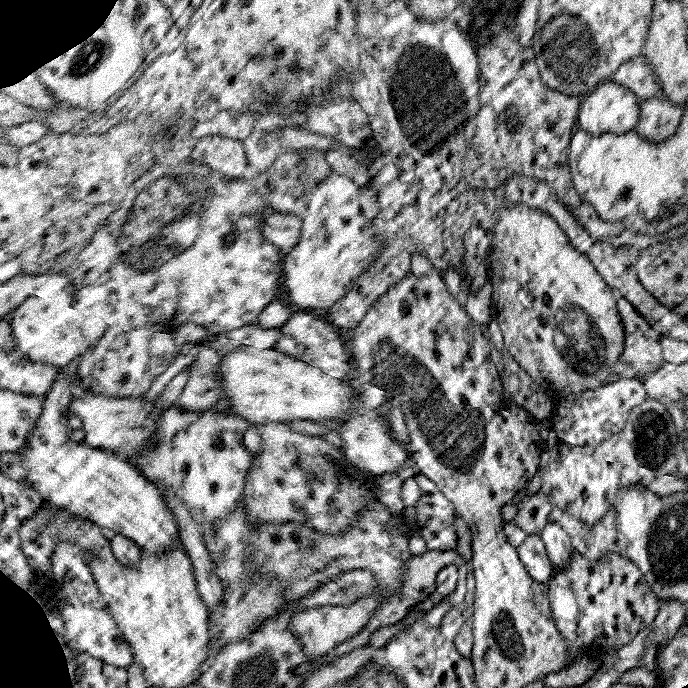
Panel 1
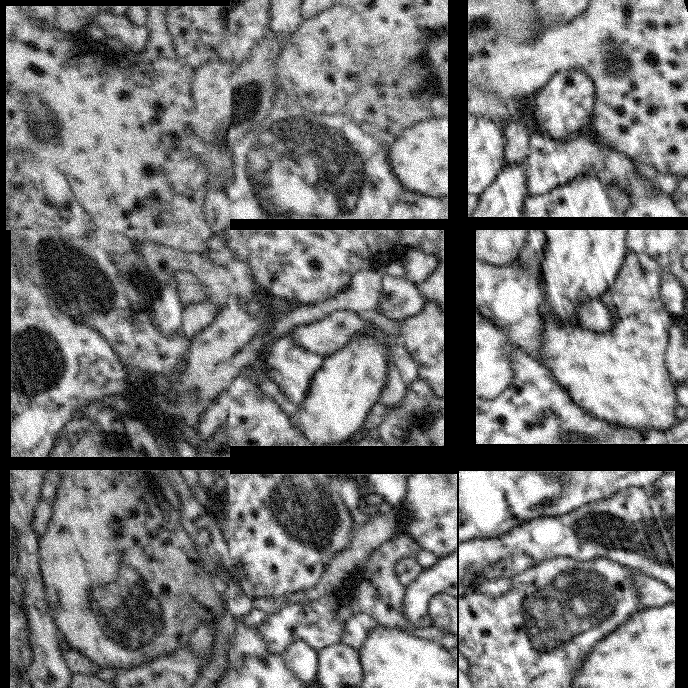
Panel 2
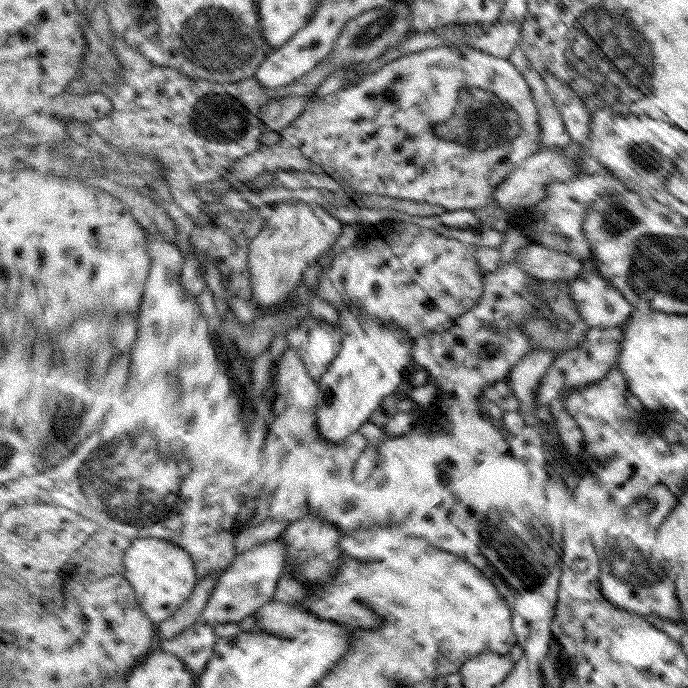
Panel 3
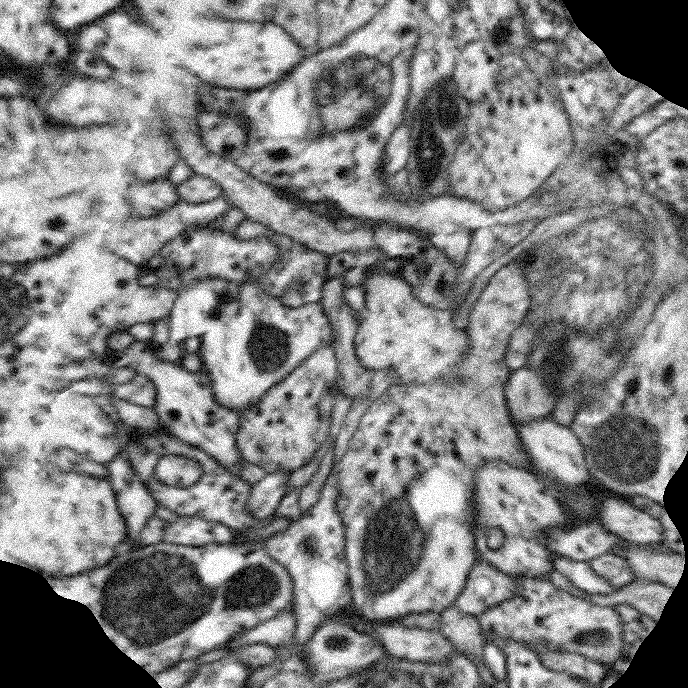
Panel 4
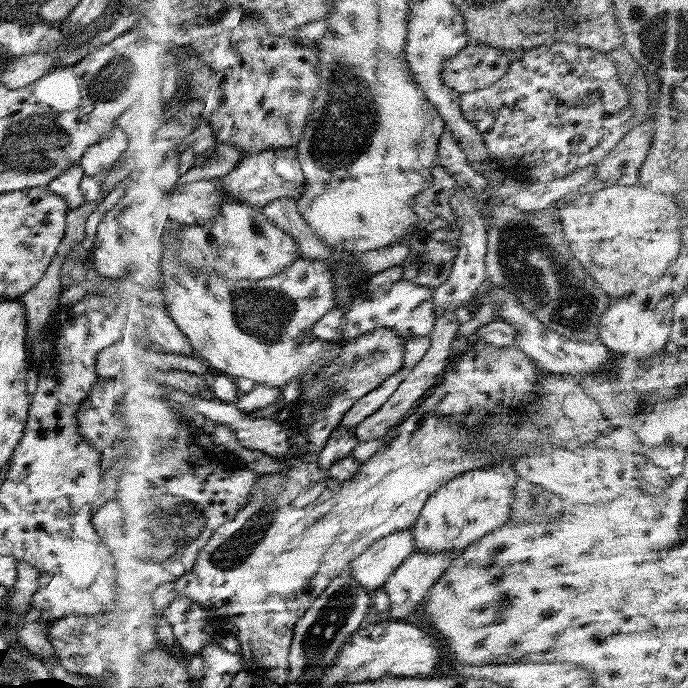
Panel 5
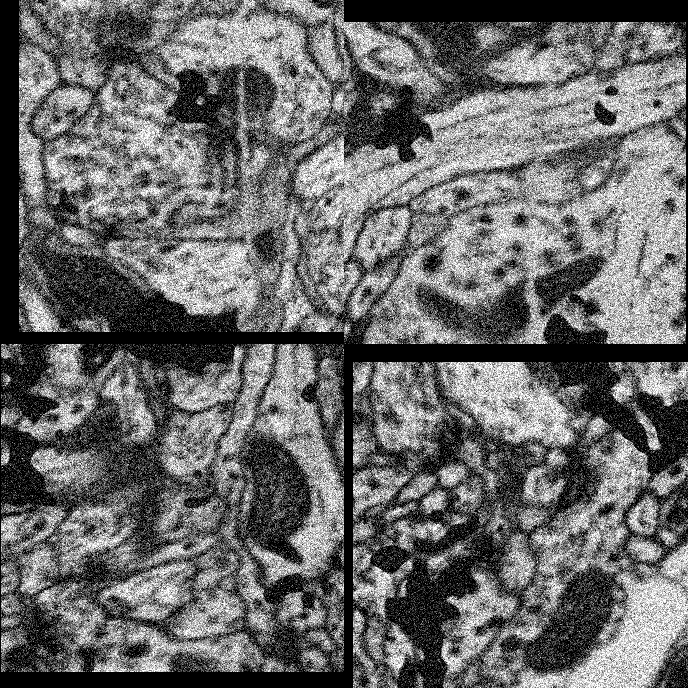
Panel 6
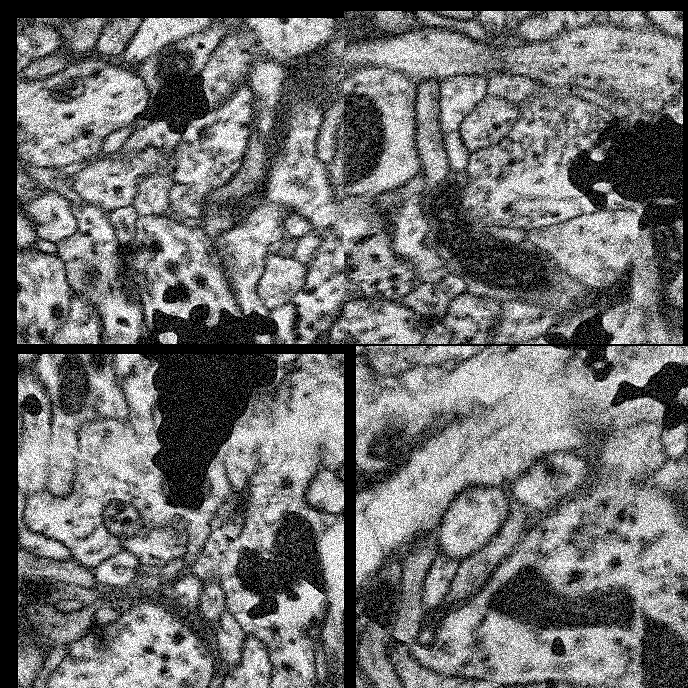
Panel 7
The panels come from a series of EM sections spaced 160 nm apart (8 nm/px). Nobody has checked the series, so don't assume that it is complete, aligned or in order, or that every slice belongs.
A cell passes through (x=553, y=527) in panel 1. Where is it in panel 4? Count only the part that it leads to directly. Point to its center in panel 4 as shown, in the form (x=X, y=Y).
(x=265, y=497)

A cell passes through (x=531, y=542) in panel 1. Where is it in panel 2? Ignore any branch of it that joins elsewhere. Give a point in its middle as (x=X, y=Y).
(x=340, y=670)

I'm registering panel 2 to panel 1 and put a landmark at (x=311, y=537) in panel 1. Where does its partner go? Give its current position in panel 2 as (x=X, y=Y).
(x=464, y=489)

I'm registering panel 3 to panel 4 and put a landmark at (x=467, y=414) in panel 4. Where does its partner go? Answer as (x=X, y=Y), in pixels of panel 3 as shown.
(x=322, y=126)

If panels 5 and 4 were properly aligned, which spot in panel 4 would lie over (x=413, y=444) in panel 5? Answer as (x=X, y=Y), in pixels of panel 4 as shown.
(x=230, y=143)

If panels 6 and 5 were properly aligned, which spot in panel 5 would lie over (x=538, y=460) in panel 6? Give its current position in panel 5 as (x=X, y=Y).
(x=244, y=388)

